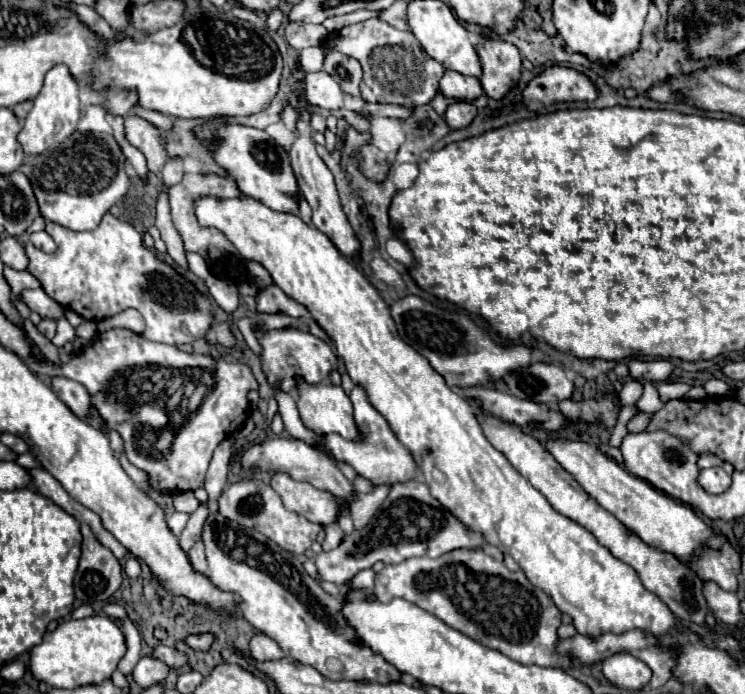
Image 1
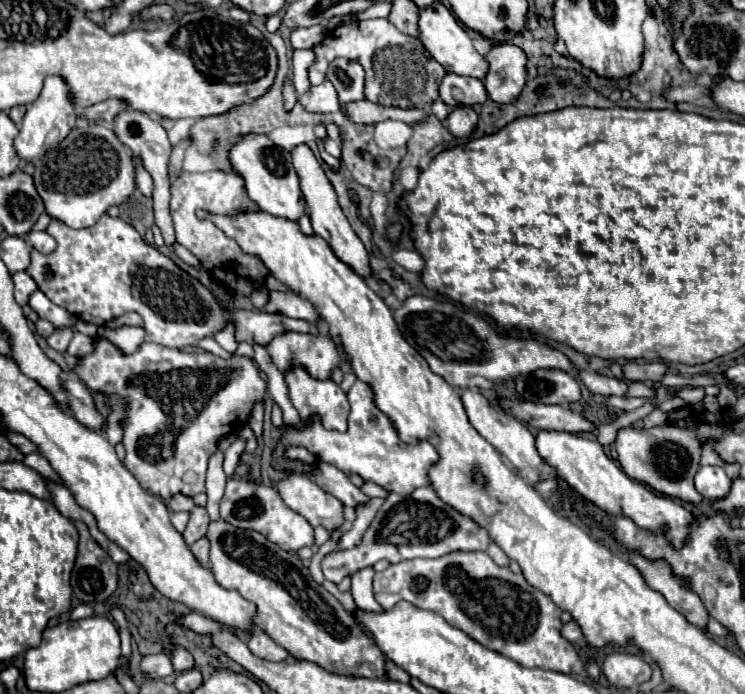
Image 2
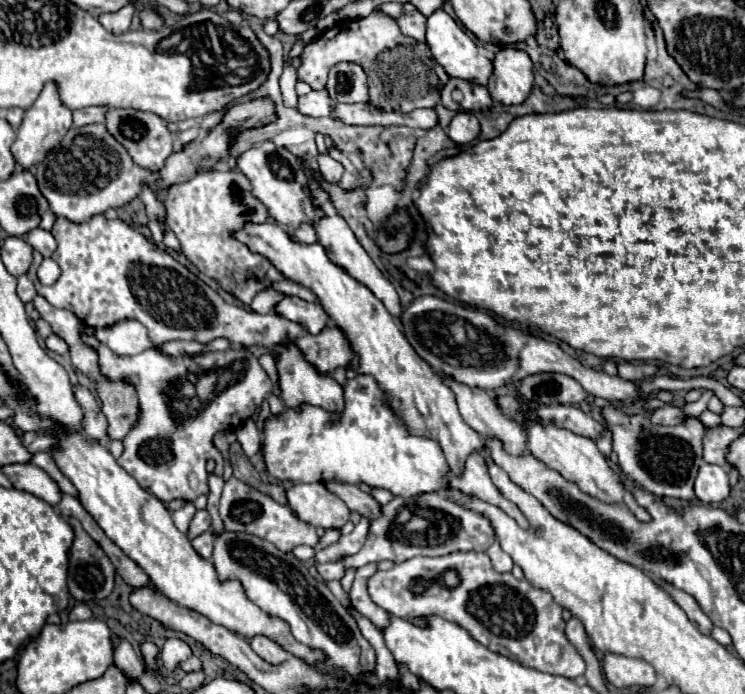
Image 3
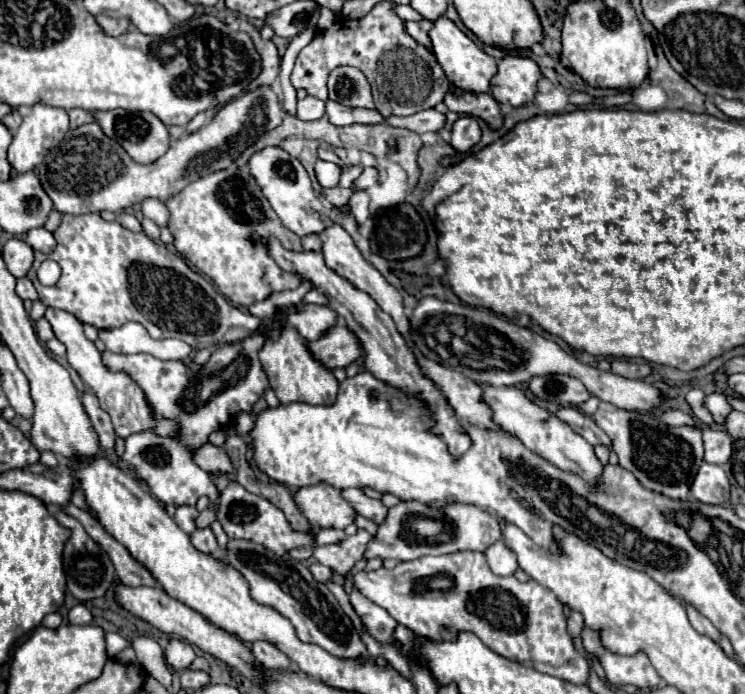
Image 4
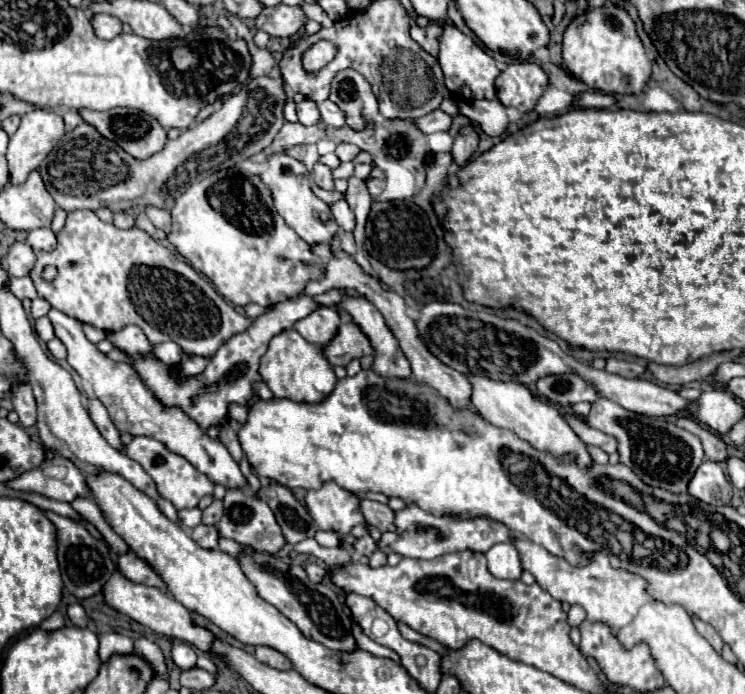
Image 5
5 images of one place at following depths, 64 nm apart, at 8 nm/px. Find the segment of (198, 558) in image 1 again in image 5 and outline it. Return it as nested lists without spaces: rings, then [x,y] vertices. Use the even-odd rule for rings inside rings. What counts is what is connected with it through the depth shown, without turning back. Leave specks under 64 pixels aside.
[[[198,524],[192,532],[190,532],[192,540],[196,544],[200,544],[202,548],[218,548],[218,530],[216,526],[206,526],[206,524]]]

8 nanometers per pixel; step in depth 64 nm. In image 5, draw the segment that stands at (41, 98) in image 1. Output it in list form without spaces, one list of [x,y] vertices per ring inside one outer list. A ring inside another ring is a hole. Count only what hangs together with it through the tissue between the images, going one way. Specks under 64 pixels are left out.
[[[34,110],[22,118],[22,124],[18,132],[10,138],[8,144],[8,172],[10,172],[10,184],[24,184],[28,174],[40,166],[44,156],[58,144],[58,140],[64,136],[64,122],[58,112],[52,110]]]

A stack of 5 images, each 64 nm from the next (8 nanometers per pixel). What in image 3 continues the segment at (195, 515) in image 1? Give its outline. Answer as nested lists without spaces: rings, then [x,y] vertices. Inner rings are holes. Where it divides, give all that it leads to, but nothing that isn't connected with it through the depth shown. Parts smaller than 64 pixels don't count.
[[[198,510],[192,524],[190,524],[190,530],[188,530],[188,538],[196,538],[198,534],[210,530],[210,514],[206,510]]]

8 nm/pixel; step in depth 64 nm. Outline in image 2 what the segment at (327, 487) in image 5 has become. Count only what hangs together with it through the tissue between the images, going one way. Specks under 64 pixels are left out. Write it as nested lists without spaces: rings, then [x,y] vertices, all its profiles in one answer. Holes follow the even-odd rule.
[[[284,476],[278,482],[278,494],[282,496],[288,508],[304,516],[314,528],[324,526],[328,532],[332,532],[344,522],[344,504],[340,504],[340,500],[332,494],[324,492],[308,476]]]

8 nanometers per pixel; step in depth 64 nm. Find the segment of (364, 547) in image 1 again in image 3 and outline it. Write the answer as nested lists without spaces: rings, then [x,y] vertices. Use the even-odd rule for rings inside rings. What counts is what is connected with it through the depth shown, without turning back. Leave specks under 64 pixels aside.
[[[422,494],[416,498],[394,498],[390,504],[382,506],[380,518],[370,524],[370,534],[364,548],[338,562],[316,564],[318,574],[324,580],[340,580],[346,568],[360,568],[368,562],[392,560],[404,562],[414,556],[444,556],[458,550],[484,552],[496,540],[494,528],[486,516],[464,508],[460,502],[448,500],[444,494]]]

